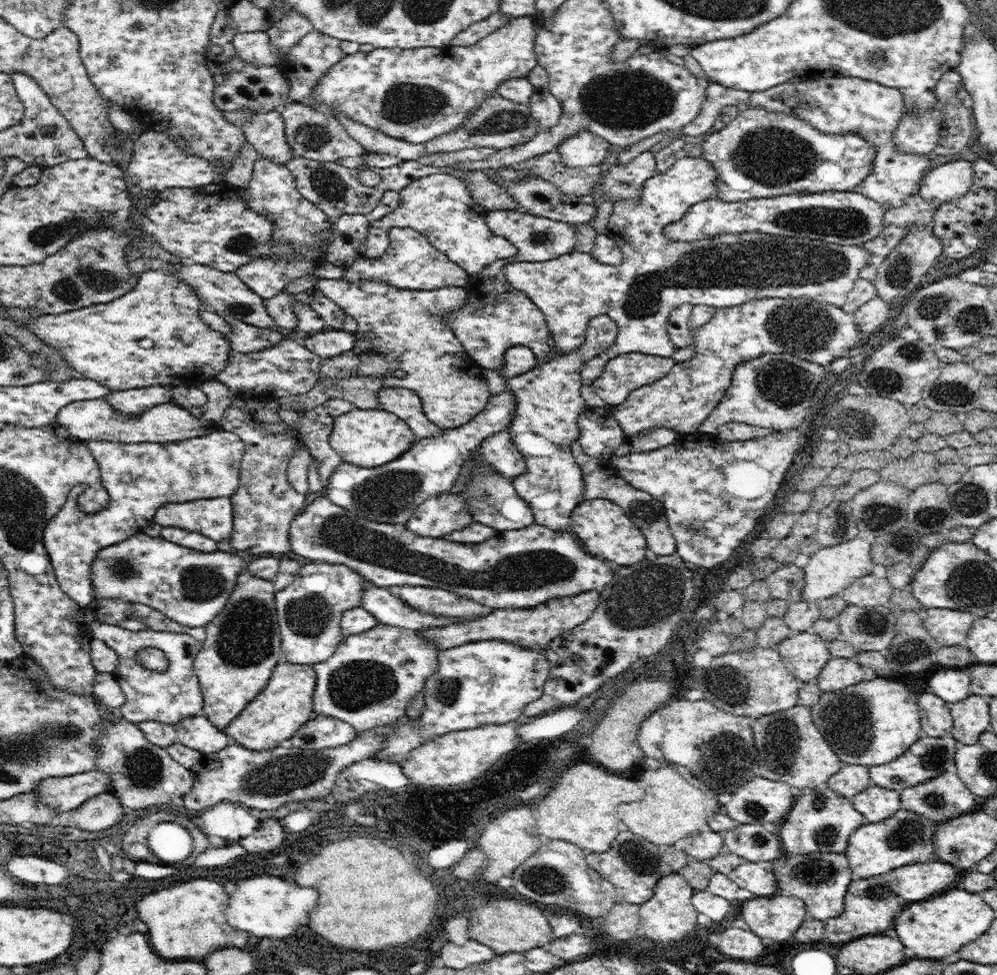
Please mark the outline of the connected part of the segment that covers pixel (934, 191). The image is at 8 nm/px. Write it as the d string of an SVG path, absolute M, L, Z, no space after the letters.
M964 159L951 160L930 168L920 180L919 195L936 207L940 203L964 196L972 186L972 162Z

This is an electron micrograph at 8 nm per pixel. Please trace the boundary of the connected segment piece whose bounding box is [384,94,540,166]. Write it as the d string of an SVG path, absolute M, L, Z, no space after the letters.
M498 94L489 96L488 100L474 112L474 116L468 117L460 128L450 131L447 135L442 135L422 144L414 144L410 141L393 139L384 135L384 162L388 158L388 164L394 164L394 158L398 160L416 160L416 158L434 152L456 152L463 148L480 148L481 146L502 150L511 146L524 144L534 137L540 130L537 120L532 117L530 106L517 104L503 98Z

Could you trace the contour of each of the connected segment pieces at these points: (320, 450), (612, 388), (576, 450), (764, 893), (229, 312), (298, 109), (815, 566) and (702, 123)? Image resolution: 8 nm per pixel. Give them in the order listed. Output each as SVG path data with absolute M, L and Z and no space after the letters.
M298 412L298 415L301 415L301 421L296 422L295 425L299 426L301 441L309 449L312 457L321 460L318 474L321 486L327 488L332 471L336 470L336 466L342 463L342 457L329 444L333 423L314 422L314 420L303 416L302 412Z
M641 352L618 355L606 363L602 374L592 384L593 389L609 407L614 407L622 404L635 388L666 376L675 364L672 357Z
M578 440L572 442L571 450L576 463L584 474L584 485L586 485L584 487L584 499L608 499L621 506L626 516L644 533L647 548L657 555L668 556L676 551L677 544L674 535L670 531L664 505L660 500L654 498L654 496L648 494L646 491L632 487L616 472L608 459L596 459L592 458L592 456L587 456Z
M744 860L738 868L727 874L739 888L747 888L755 897L772 897L776 894L776 870L766 870L760 861Z
M190 262L173 264L173 272L186 284L190 284L200 300L221 317L229 320L240 320L258 328L274 326L275 320L266 310L266 301L252 292L252 289L235 272L222 272L208 265Z
M292 102L281 109L284 119L284 134L294 157L302 157L318 162L337 162L346 156L363 156L365 148L356 142L342 123L332 113L316 111L307 104Z
M853 538L842 544L835 544L831 547L822 547L812 553L804 569L805 586L801 597L803 600L812 600L814 603L842 595L842 592L852 584L853 580L870 575L873 568L872 557L870 556L871 544L862 538Z
M710 82L698 116L692 120L692 123L686 124L682 130L672 132L672 135L681 135L682 138L690 137L693 140L705 137L725 106L745 104L750 100L750 94L751 92L746 90L736 90Z

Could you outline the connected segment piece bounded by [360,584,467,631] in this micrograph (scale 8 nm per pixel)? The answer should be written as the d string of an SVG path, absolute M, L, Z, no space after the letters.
M372 585L362 592L360 606L379 623L394 625L400 628L412 629L413 631L424 628L436 628L436 626L450 626L466 622L466 619L446 617L444 615L432 615L416 611L408 603L394 596L389 588Z

